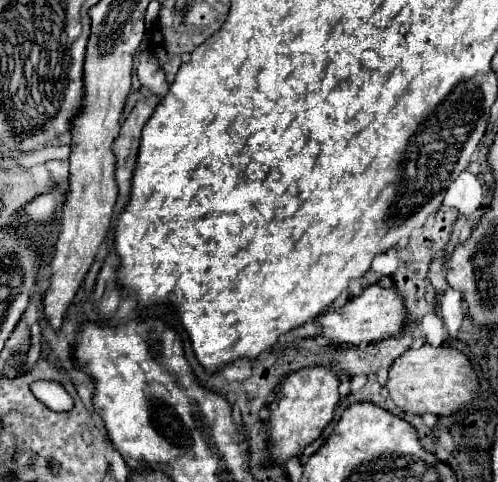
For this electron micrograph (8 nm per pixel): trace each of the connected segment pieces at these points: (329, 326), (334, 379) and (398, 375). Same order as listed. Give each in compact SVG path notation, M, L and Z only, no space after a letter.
M379 284L367 286L359 296L349 298L345 306L329 308L317 318L321 336L335 340L339 344L353 344L353 346L365 346L371 342L379 342L385 336L397 336L403 330L403 322L405 322L405 306L401 294L395 288L381 288Z
M315 366L315 368L301 368L287 376L281 386L283 398L279 398L277 406L271 410L271 418L267 420L269 426L269 442L271 442L271 456L283 464L293 456L301 456L303 448L315 442L323 428L331 422L335 404L339 402L339 384L341 378L331 368Z
M423 344L421 348L417 350L407 350L403 352L389 368L389 378L387 378L387 384L385 388L389 390L389 398L403 410L403 412L409 412L409 414L425 414L425 412L431 412L435 416L449 416L453 412L457 412L461 406L467 406L475 396L477 396L477 388L479 388L479 382L475 378L475 370L469 362L469 358L459 352L459 350L453 350L453 348L447 348L447 346L439 346L439 348L433 348L431 344Z

